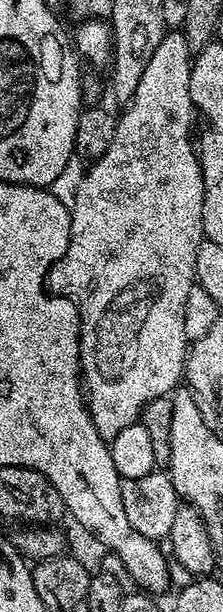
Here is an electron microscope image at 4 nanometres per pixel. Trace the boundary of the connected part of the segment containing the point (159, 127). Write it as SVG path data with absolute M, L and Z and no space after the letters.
M166 33L159 48L155 48L155 56L147 60L147 68L143 68L143 76L139 76L139 84L135 92L129 97L127 105L116 119L113 139L107 152L98 162L88 167L85 179L82 180L79 192L75 196L75 204L71 208L69 247L64 259L58 262L51 271L51 286L53 282L54 288L61 290L69 282L70 288L77 290L77 298L81 301L81 306L79 305L79 374L83 379L84 397L85 394L89 397L89 418L94 426L92 429L105 440L116 439L118 434L122 434L127 427L134 425L142 417L149 403L157 398L172 395L178 389L176 388L177 381L180 383L185 373L187 357L187 339L183 332L185 301L187 292L195 284L197 248L203 241L201 221L205 199L205 185L199 173L198 163L195 161L194 151L193 154L189 151L189 130L185 127L185 109L190 109L191 106L190 69L191 51L187 48L184 33Z

